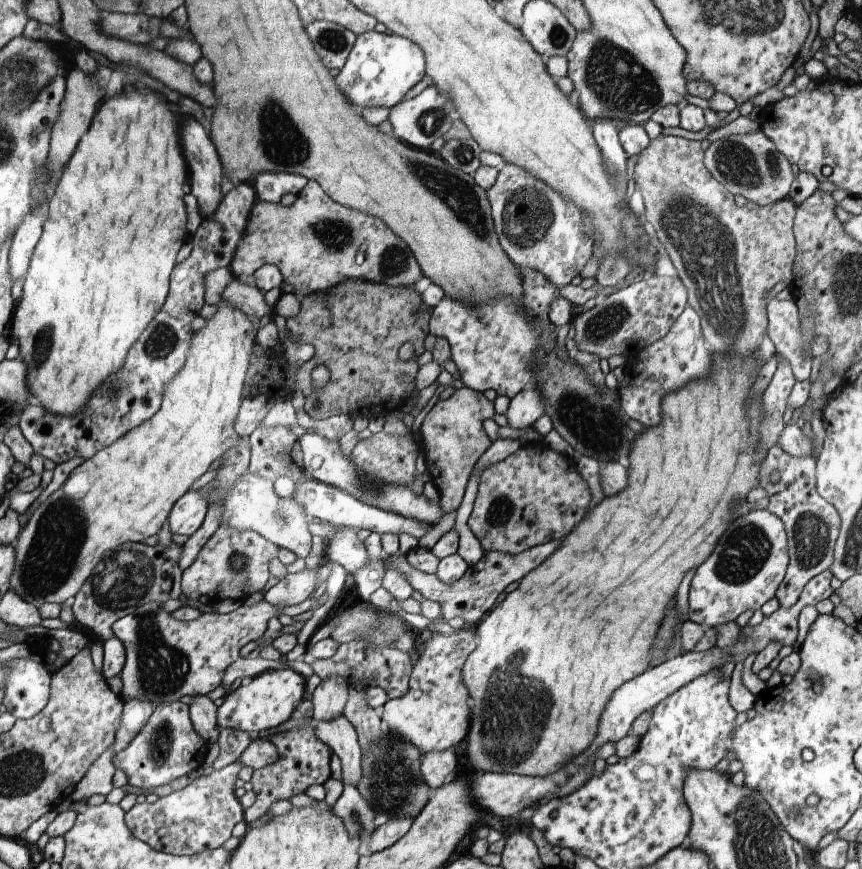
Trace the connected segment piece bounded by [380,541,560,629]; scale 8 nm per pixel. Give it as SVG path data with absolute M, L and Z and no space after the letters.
M547 541L544 544L529 548L517 555L511 555L502 551L485 551L484 556L472 566L467 565L464 576L455 583L443 583L435 574L428 574L415 569L405 556L391 555L380 556L386 570L395 570L407 580L413 590L418 590L424 598L441 604L443 618L446 621L452 618L462 618L468 628L474 629L481 620L484 620L488 613L496 606L498 596L506 590L508 584L516 582L526 576L536 564L542 564L556 548L560 542Z

